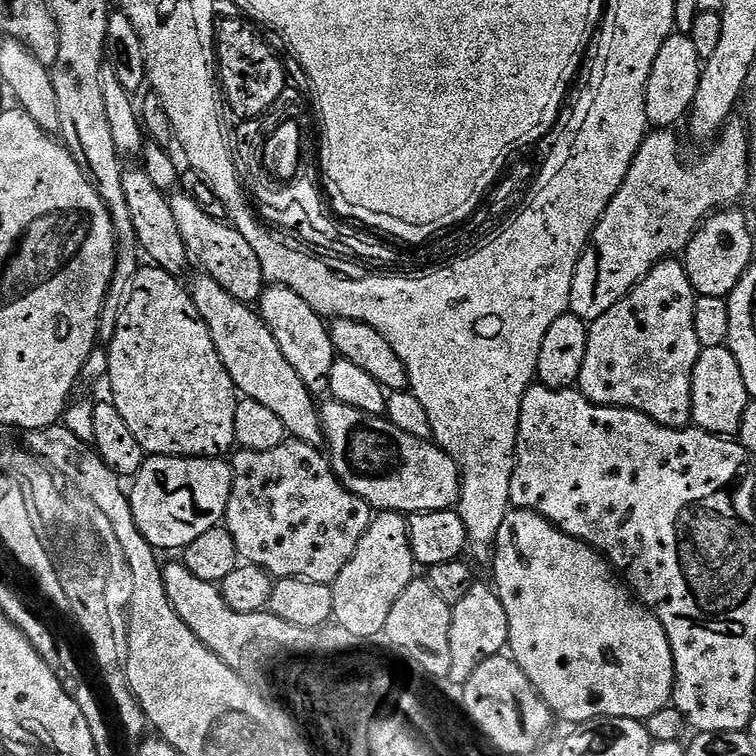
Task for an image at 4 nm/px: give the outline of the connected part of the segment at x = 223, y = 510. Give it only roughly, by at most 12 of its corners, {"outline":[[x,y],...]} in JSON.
{"outline":[[148,456],[132,513],[157,550],[227,517],[224,458]]}

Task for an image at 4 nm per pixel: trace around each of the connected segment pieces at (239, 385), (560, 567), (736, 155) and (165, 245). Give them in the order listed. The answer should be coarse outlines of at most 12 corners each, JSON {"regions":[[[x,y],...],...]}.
{"regions":[[[190,283],[237,393],[323,449],[317,397],[253,305]],[[525,508],[492,572],[553,717],[672,704],[662,622],[591,544]],[[748,125],[687,156],[652,130],[596,223],[569,309],[602,318],[748,192]],[[143,167],[122,175],[139,247],[183,277],[190,265],[166,192]]]}

